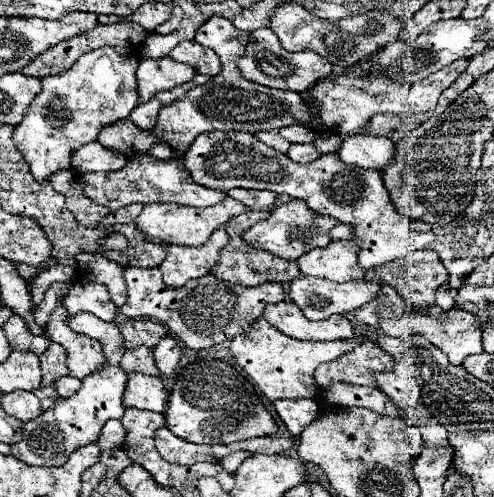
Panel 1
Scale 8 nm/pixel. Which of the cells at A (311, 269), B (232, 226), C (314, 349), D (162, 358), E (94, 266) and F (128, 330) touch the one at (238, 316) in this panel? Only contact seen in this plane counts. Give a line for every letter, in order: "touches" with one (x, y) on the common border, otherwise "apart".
A: apart
B: touches (244, 285)
C: touches (246, 331)
D: touches (177, 338)
E: touches (126, 289)
F: touches (152, 320)

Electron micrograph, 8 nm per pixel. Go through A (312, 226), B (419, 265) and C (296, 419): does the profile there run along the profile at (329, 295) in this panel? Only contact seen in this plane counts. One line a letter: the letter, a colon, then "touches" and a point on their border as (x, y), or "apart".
A: apart
B: touches (373, 280)
C: apart

